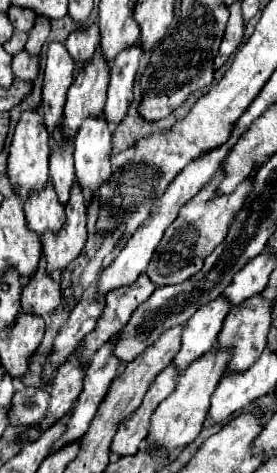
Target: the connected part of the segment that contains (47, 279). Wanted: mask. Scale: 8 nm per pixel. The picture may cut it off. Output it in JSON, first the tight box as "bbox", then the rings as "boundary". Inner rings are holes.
{"bbox":[22,269,60,315],"boundary":[[[42,269],[24,285],[22,311],[28,315],[50,315],[60,305],[60,301],[60,283]]]}

